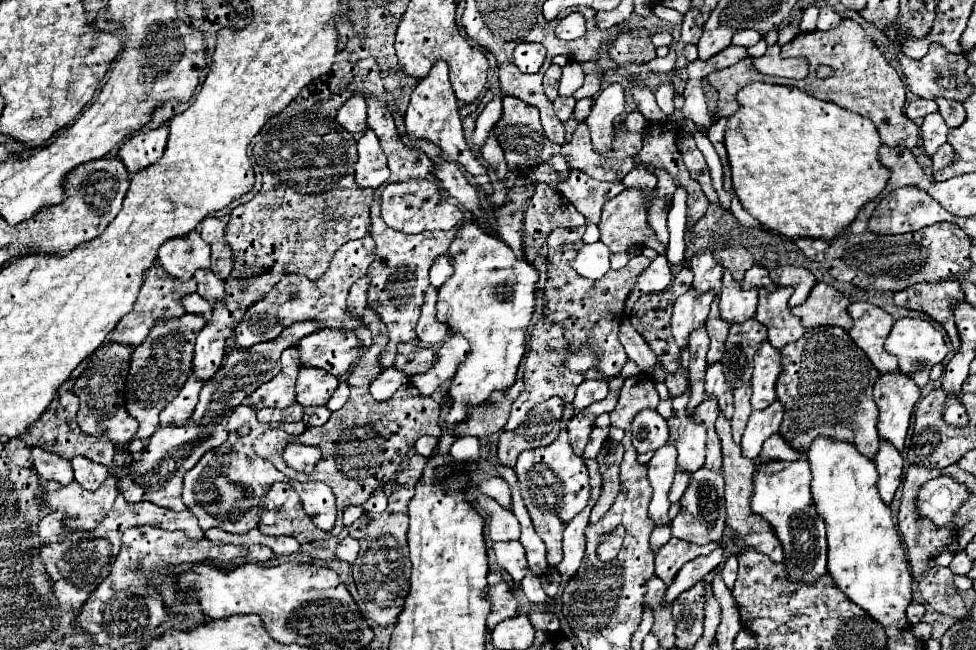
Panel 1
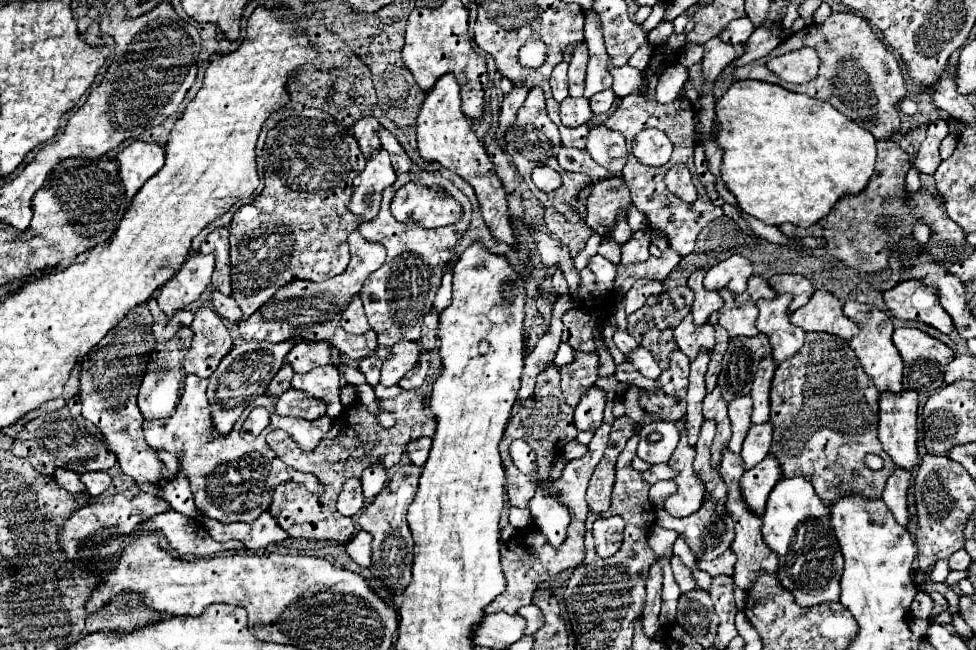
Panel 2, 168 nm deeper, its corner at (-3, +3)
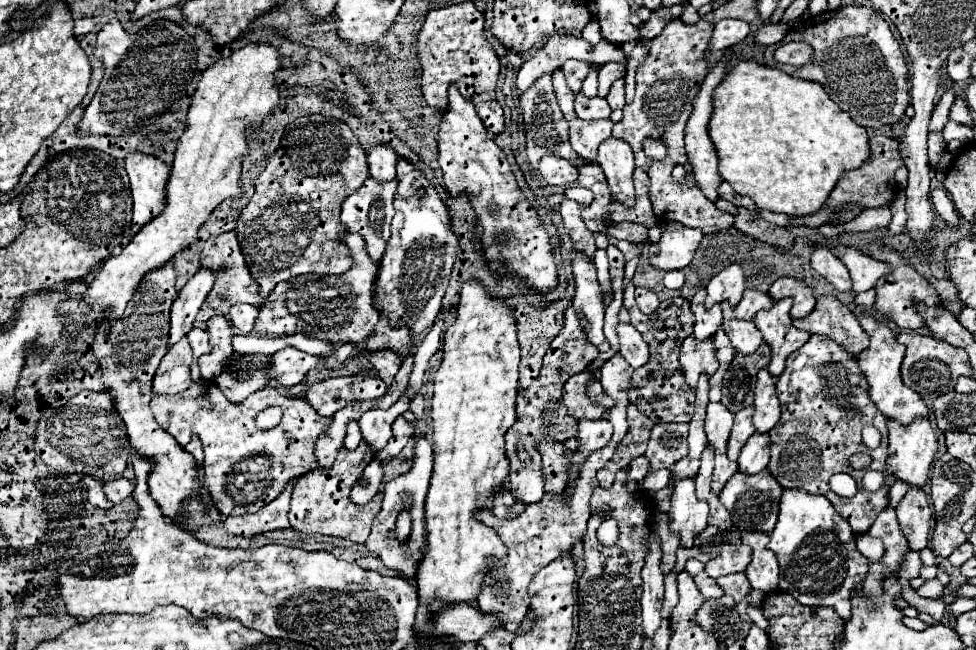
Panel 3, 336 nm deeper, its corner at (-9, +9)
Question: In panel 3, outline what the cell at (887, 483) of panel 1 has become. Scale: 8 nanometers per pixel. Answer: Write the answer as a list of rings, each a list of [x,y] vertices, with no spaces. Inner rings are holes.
[[[909,486],[907,498],[897,506],[897,520],[899,528],[907,538],[911,550],[919,552],[927,546],[927,536],[931,528],[931,508],[927,504],[927,496],[923,490],[915,490]]]

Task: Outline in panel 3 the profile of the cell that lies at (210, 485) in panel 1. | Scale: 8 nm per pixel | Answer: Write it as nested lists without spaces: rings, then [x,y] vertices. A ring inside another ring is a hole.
[[[207,380],[193,382],[191,388],[175,396],[155,396],[151,400],[151,410],[161,428],[171,436],[179,436],[179,428],[173,432],[173,422],[181,422],[185,434],[197,434],[201,438],[205,450],[205,488],[215,508],[225,516],[259,512],[283,492],[283,486],[291,478],[315,470],[313,446],[319,438],[319,430],[331,424],[331,418],[319,416],[309,402],[303,398],[285,398],[277,388],[267,386],[251,394],[245,402],[231,404],[223,392]],[[269,406],[279,406],[283,418],[275,428],[259,430],[255,426],[255,416]]]

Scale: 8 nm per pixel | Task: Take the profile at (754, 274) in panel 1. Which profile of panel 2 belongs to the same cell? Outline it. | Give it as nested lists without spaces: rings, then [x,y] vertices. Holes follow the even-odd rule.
[[[751,276],[747,290],[745,290],[741,296],[737,296],[735,302],[737,302],[737,304],[743,304],[745,300],[757,302],[759,298],[773,298],[775,294],[777,294],[777,292],[769,286],[767,280],[761,280],[761,276]]]

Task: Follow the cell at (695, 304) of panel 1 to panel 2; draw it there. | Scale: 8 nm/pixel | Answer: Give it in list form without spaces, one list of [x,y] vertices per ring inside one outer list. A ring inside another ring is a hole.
[[[691,312],[681,320],[681,324],[675,328],[675,342],[683,354],[687,354],[689,360],[695,360],[697,352],[701,348],[711,350],[715,344],[715,330],[709,322],[695,326]]]

